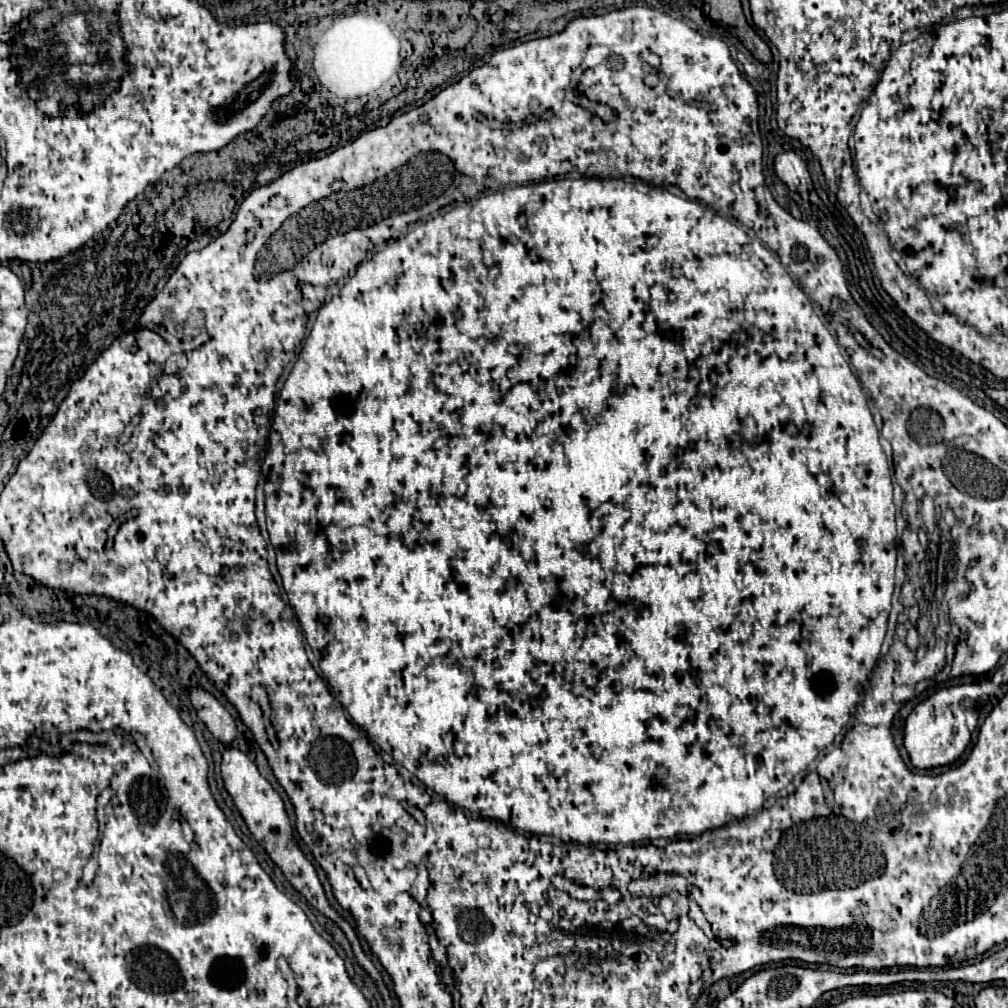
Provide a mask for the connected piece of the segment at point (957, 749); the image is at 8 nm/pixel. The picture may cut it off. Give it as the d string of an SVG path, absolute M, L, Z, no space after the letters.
M979 683L949 686L937 690L933 696L915 706L915 710L905 720L903 730L903 746L911 758L911 764L919 770L939 768L953 764L969 746L971 734L977 726L977 710L975 701L983 699L983 691Z

